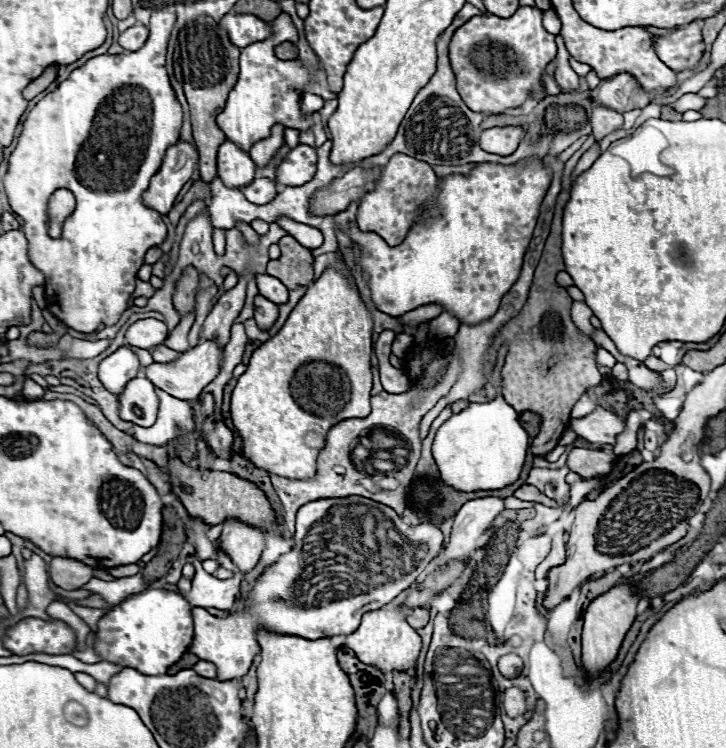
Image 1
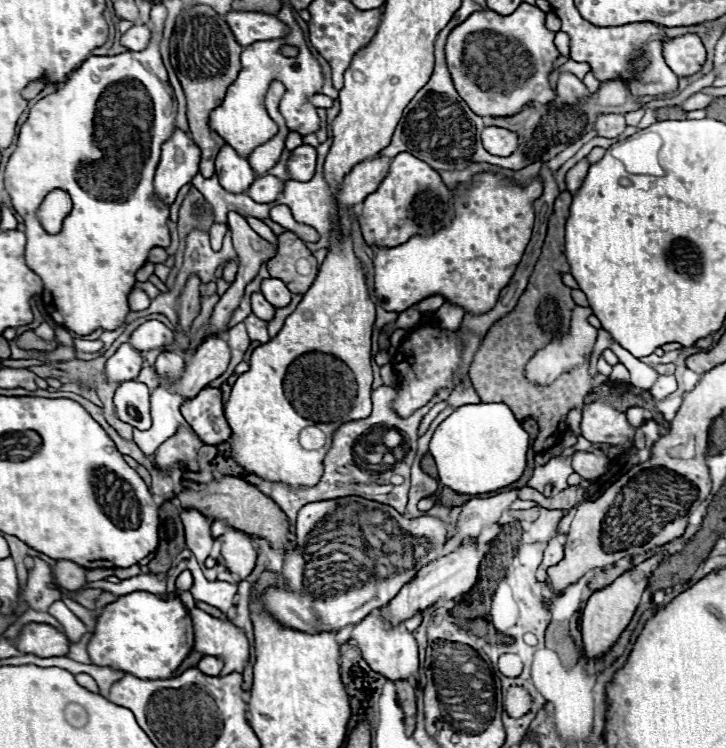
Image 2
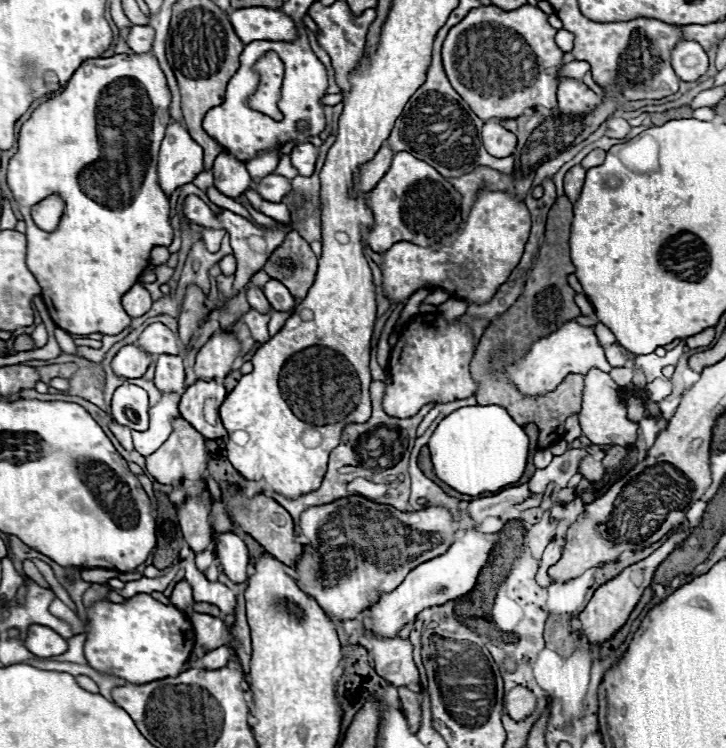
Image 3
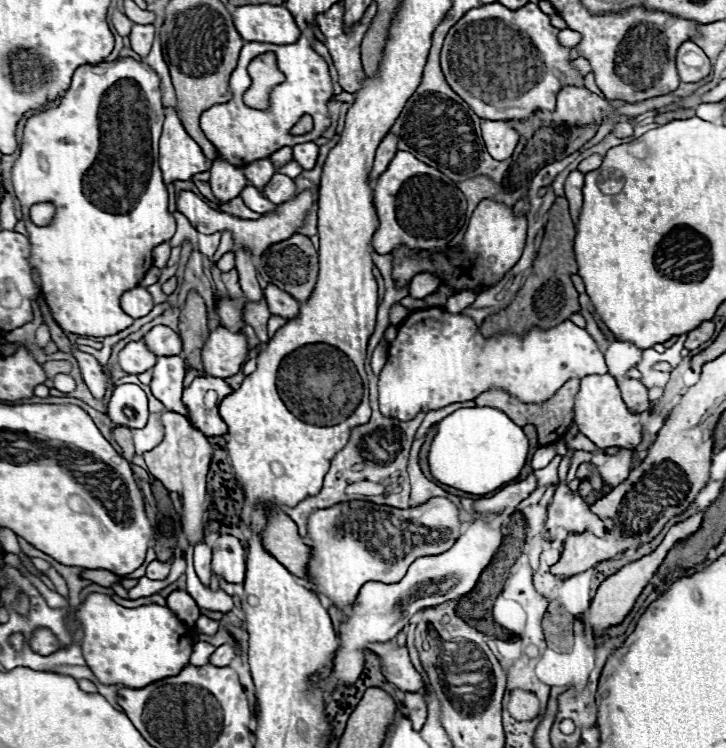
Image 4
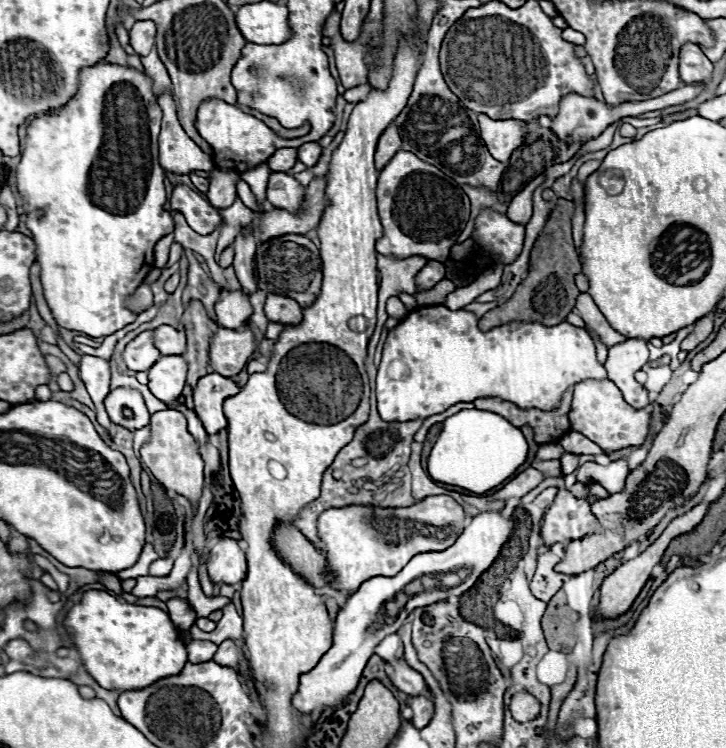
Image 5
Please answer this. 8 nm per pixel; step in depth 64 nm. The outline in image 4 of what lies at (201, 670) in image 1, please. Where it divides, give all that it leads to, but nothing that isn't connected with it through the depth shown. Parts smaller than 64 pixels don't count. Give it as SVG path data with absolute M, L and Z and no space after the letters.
M222 644L222 646L220 646L220 648L216 648L216 652L208 658L208 664L222 668L222 666L228 666L228 664L230 664L230 660L232 660L234 656L236 656L234 646L230 646L230 644Z

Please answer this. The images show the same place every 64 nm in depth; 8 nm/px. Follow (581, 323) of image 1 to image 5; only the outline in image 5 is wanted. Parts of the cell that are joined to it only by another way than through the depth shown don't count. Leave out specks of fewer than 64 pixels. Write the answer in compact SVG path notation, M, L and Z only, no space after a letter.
M424 306L424 308L418 308L414 312L410 312L386 338L386 344L384 344L384 354L382 354L382 362L378 366L378 378L376 378L376 398L378 398L378 412L384 420L392 422L404 422L404 420L416 420L416 416L420 418L428 418L432 414L440 414L444 412L446 408L458 404L458 402L472 402L480 396L500 396L504 400L512 400L514 404L520 404L520 408L556 408L556 404L560 404L560 396L564 394L564 390L570 386L570 384L578 384L580 380L586 380L586 378L594 378L594 380L604 380L606 378L606 370L604 366L598 362L596 358L596 348L594 348L594 342L590 338L590 334L584 330L584 328L576 328L568 322L560 322L556 326L542 326L542 324L536 324L536 322L526 322L526 324L520 324L520 322L512 322L512 324L506 324L506 326L498 326L498 328L492 328L490 332L480 332L478 330L478 320L472 312L466 312L466 310L448 310L446 306Z

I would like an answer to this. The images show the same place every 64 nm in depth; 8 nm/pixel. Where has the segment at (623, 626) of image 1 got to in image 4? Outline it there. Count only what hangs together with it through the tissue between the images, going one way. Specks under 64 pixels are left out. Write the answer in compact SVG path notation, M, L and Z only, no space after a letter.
M698 512L698 514L690 516L690 518L688 518L688 520L684 520L684 522L678 522L676 526L672 526L672 528L668 530L666 538L662 540L662 544L660 544L654 552L650 552L650 554L642 556L642 558L640 558L640 560L636 560L636 562L626 564L622 570L618 570L616 574L612 574L610 578L606 578L606 580L598 586L596 596L592 598L592 602L590 602L588 610L586 610L584 614L580 614L580 616L578 616L578 618L580 618L580 620L582 620L582 622L592 630L592 634L594 634L594 636L604 634L610 626L620 624L620 622L630 614L630 610L634 608L634 604L636 604L638 596L642 594L642 590L646 588L646 584L650 582L650 578L652 578L652 576L654 576L654 572L658 570L658 566L664 562L664 558L666 558L668 550L670 550L678 540L684 540L684 538L688 538L690 534L694 534L694 532L698 530L700 522L702 522L702 512Z

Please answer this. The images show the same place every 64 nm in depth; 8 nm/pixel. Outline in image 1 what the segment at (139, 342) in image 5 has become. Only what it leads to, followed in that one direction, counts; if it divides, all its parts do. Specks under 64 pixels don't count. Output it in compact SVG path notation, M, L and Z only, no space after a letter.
M118 348L114 354L106 356L98 366L100 382L116 396L120 396L126 384L138 374L138 358L128 348Z

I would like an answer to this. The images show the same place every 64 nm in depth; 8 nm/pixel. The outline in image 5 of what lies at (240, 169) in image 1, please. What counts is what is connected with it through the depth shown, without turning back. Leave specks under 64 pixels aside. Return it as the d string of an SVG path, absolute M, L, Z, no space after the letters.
M214 168L210 178L210 190L206 194L214 208L228 208L236 200L236 184L240 174L230 168Z

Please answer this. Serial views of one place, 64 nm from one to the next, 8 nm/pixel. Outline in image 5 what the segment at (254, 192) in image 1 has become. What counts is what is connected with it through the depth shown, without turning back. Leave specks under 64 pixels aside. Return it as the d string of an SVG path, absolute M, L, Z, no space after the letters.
M272 172L268 190L266 190L266 200L276 206L276 208L286 208L286 210L298 210L302 200L304 200L306 188L300 186L292 176L284 172Z

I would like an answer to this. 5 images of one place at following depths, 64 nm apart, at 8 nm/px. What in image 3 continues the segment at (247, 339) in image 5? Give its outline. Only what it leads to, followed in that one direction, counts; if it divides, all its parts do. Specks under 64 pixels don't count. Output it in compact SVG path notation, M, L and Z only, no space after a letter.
M218 330L212 338L200 348L196 362L194 362L194 382L198 380L214 380L224 378L232 372L232 364L240 352L240 344L236 338L226 332Z

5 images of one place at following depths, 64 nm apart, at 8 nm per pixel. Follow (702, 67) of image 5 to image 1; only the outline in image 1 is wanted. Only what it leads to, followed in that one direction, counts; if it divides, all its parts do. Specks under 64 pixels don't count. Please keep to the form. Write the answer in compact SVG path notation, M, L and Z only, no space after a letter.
M702 20L684 24L666 36L656 36L654 48L660 60L664 60L664 64L668 64L672 70L680 72L684 68L692 68L704 52Z

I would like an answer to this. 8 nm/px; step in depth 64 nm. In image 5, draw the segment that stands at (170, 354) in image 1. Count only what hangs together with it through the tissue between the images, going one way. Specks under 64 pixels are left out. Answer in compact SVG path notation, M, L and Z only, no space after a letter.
M160 356L160 360L148 370L148 388L158 400L174 410L184 412L188 420L194 420L192 410L188 410L184 404L178 404L186 382L186 370L188 366L182 356Z

